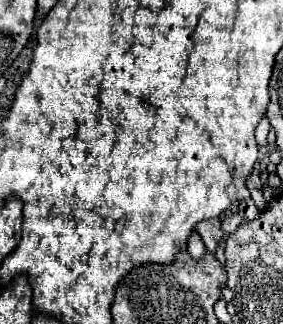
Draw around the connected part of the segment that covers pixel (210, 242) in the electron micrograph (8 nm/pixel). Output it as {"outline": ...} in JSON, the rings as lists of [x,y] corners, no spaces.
{"outline":[[[207,219],[207,221],[201,221],[195,231],[201,235],[207,251],[215,253],[217,245],[223,241],[223,231],[221,231],[221,223],[219,219]]]}

